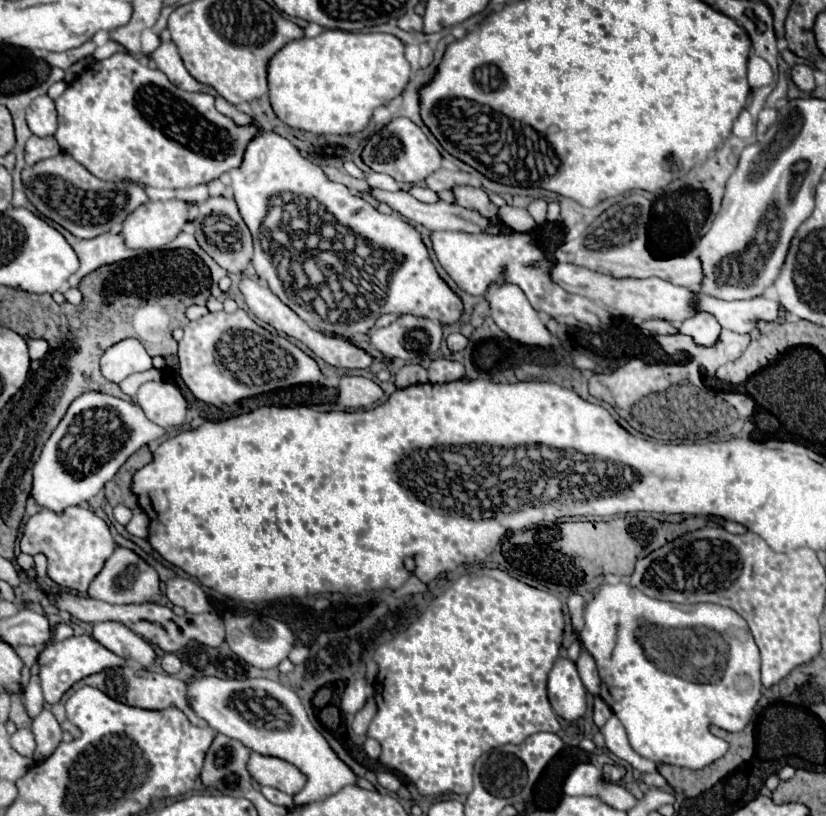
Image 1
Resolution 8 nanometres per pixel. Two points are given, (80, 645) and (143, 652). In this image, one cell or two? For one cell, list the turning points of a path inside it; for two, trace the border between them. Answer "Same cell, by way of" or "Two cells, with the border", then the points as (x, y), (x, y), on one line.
Two cells, with the border (91, 635), (104, 648), (108, 648), (116, 656), (123, 658), (126, 664)

